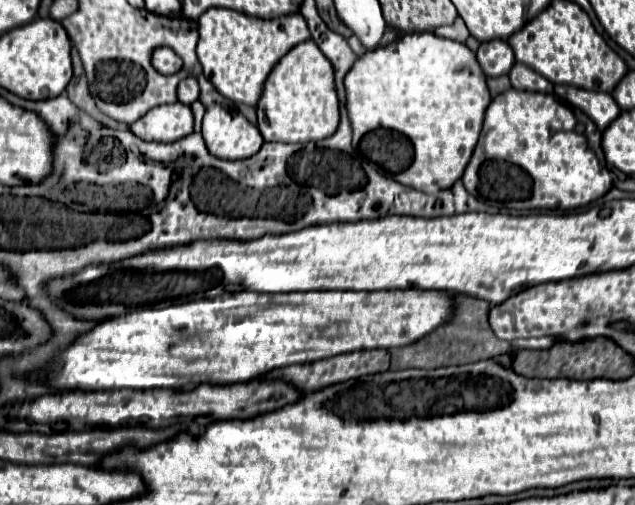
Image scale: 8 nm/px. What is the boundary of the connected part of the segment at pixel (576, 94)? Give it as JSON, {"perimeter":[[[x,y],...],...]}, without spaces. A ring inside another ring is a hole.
{"perimeter":[[[565,86],[561,94],[563,94],[563,100],[567,100],[571,106],[581,108],[597,124],[599,130],[605,130],[607,122],[613,122],[615,114],[619,114],[619,106],[611,98],[611,94],[583,90],[575,86]]]}

